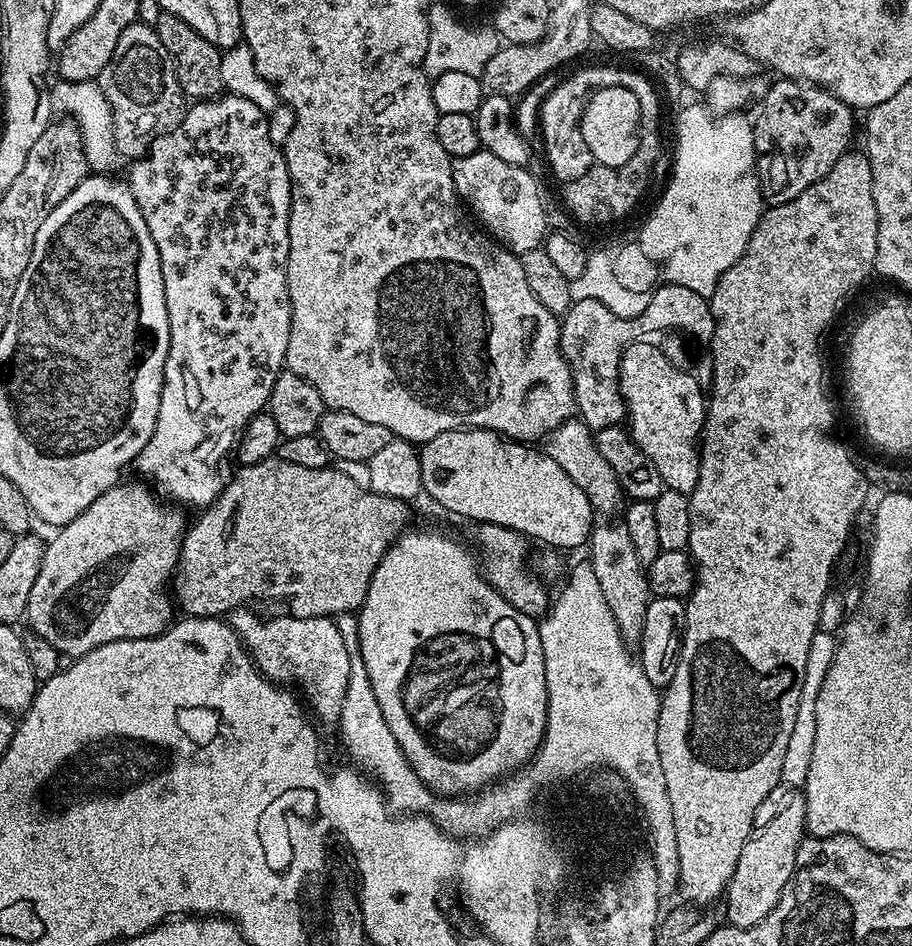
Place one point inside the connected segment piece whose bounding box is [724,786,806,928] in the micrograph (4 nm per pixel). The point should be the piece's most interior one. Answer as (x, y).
(768, 860)

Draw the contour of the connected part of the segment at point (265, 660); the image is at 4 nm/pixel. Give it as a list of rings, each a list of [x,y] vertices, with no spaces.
[[[248,606],[235,609],[231,613],[230,623],[244,641],[261,674],[273,684],[299,689],[303,703],[321,725],[339,725],[342,702],[346,698],[346,682],[350,682],[350,658],[342,642],[342,634],[338,634],[335,619],[331,616],[298,618],[285,614],[263,620],[252,611]]]

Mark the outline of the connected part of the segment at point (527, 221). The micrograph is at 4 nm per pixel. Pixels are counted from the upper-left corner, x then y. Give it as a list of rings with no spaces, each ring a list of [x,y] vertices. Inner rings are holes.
[[[483,150],[455,157],[452,162],[454,186],[461,201],[499,243],[517,254],[543,245],[550,228],[548,216],[544,213],[544,200],[540,197],[540,184],[528,171],[527,167],[502,162],[502,158]]]

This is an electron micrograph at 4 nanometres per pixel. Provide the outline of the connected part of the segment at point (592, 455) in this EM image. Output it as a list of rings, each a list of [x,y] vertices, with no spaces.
[[[579,418],[565,420],[544,437],[542,450],[547,456],[554,458],[554,462],[558,462],[558,466],[562,466],[562,470],[566,470],[570,478],[574,478],[574,486],[578,486],[578,490],[586,494],[593,513],[600,515],[601,512],[604,515],[601,517],[608,518],[611,517],[608,516],[611,512],[621,511],[626,500],[624,491],[618,484],[618,478],[614,478],[614,470],[610,470],[606,458],[602,458],[592,429],[587,428],[583,420]]]

